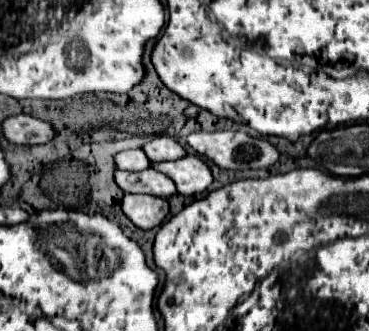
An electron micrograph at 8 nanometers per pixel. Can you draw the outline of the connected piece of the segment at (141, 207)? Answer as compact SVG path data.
M125 193L121 199L121 209L139 229L153 229L161 225L163 219L169 215L167 199L155 195Z

